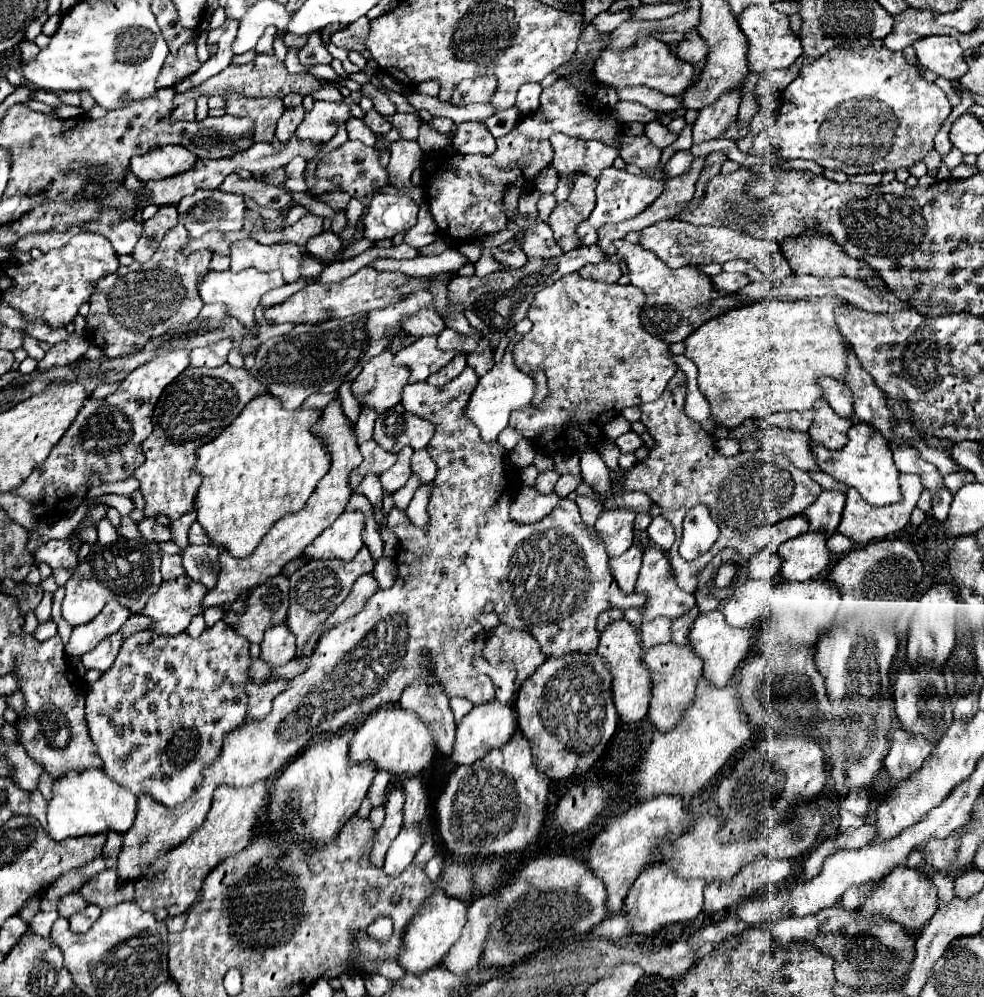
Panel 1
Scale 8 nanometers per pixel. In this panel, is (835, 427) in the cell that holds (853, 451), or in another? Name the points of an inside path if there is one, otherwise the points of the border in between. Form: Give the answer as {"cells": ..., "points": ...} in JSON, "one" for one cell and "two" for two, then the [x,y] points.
{"cells":"two","points":[[814,444],[833,451],[842,449],[848,443],[848,432],[855,421]]}

